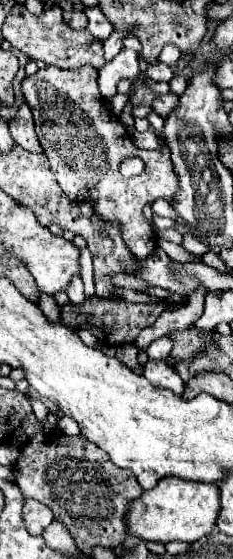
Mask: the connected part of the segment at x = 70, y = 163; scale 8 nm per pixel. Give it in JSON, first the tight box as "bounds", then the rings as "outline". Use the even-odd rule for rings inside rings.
{"bounds":[22,66,178,260],"outline":[[[48,66],[22,80],[22,94],[34,114],[38,140],[52,162],[52,170],[64,194],[70,194],[70,198],[74,200],[92,198],[100,218],[122,224],[126,246],[132,250],[134,256],[142,260],[154,252],[156,242],[150,224],[142,218],[142,208],[154,203],[156,198],[166,198],[171,202],[172,192],[178,190],[178,180],[174,178],[170,162],[170,148],[136,148],[122,122],[108,110],[108,106],[100,98],[96,78],[98,70],[94,70],[92,66],[84,66],[78,70],[60,70]],[[130,156],[142,158],[146,162],[146,170],[142,176],[126,180],[118,172],[118,166],[124,158]]]}

